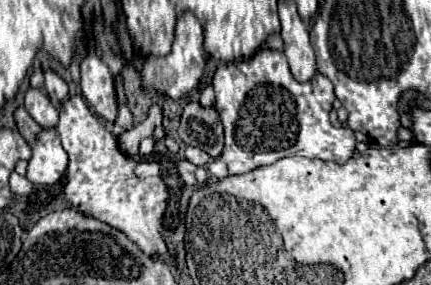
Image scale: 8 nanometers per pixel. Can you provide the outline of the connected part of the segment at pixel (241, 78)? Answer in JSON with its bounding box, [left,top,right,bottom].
[213,48,355,174]

